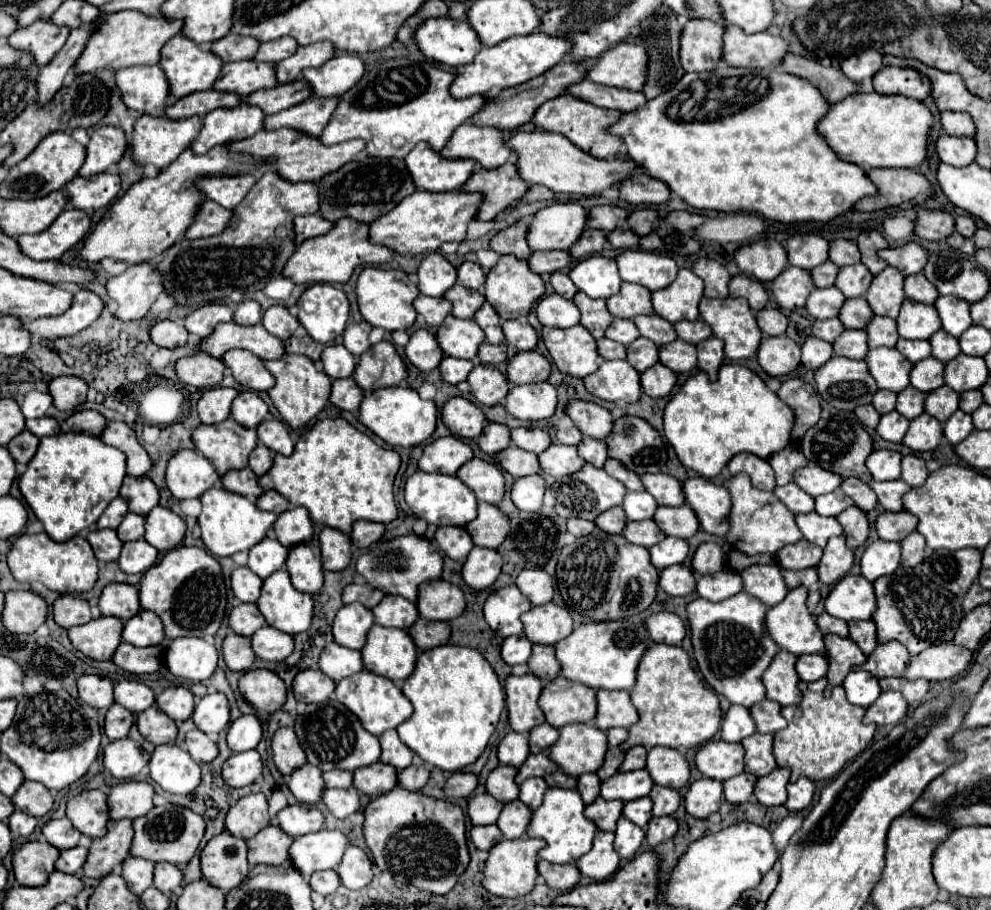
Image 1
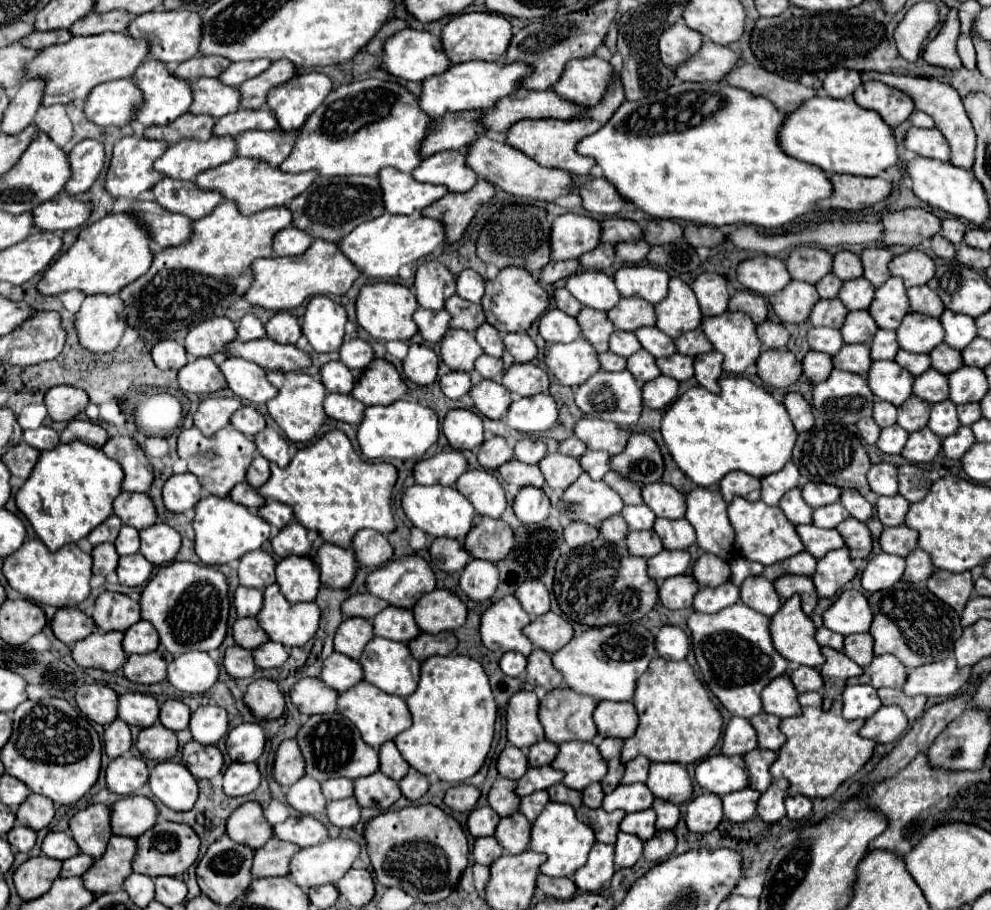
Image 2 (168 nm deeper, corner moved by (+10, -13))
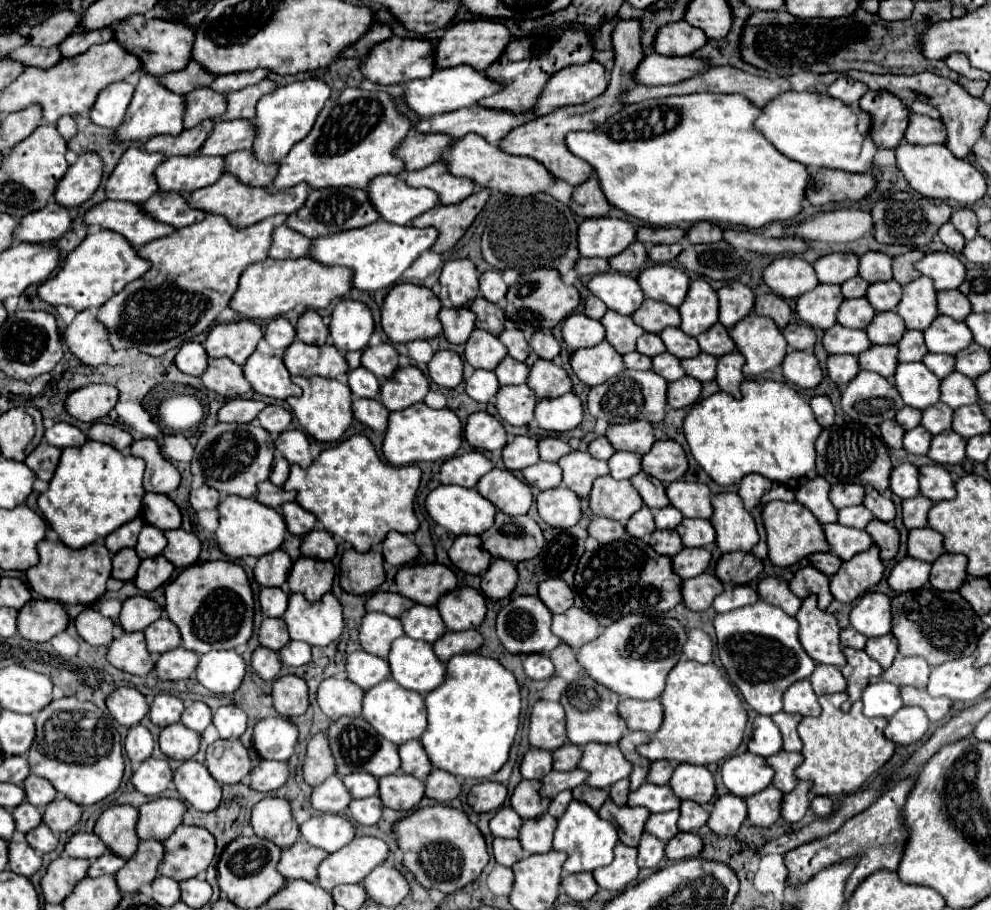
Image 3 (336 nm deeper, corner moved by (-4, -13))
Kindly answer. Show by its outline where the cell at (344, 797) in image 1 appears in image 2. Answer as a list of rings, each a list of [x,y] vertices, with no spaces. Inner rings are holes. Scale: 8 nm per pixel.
[[[346,797],[340,801],[330,801],[326,805],[326,815],[336,827],[354,827],[360,821],[360,807],[354,797]]]

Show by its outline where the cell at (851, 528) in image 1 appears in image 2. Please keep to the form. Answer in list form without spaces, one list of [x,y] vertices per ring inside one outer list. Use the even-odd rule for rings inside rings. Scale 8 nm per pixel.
[[[850,517],[842,525],[838,525],[836,529],[842,535],[846,547],[850,549],[852,559],[864,559],[864,557],[870,555],[870,551],[872,551],[872,535],[870,535],[868,527],[862,521],[856,521],[856,519]]]

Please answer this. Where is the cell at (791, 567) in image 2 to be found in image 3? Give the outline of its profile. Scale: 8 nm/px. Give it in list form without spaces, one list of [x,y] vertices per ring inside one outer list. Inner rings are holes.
[[[828,551],[828,553],[814,553],[814,555],[808,557],[808,561],[810,561],[810,565],[814,565],[822,573],[826,573],[828,577],[834,575],[840,569],[840,565],[842,565],[842,559],[836,557],[832,551]]]

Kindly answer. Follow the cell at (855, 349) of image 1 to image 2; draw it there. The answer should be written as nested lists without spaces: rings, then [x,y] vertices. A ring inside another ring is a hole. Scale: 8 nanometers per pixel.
[[[856,343],[856,345],[844,345],[834,357],[832,363],[836,369],[866,375],[870,369],[870,345],[868,343]]]

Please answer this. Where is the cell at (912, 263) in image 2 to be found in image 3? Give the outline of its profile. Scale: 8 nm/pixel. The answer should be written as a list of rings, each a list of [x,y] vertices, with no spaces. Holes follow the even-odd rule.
[[[944,251],[928,253],[920,263],[916,263],[916,269],[922,275],[932,277],[938,291],[958,289],[966,277],[964,263],[956,255],[944,253]]]

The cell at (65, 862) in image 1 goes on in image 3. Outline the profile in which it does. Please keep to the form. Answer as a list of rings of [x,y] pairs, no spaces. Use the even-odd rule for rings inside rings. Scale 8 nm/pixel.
[[[104,853],[102,857],[98,857],[92,865],[90,865],[90,869],[88,869],[88,875],[90,877],[100,877],[100,875],[114,875],[114,873],[118,873],[122,867],[124,867],[124,859],[122,857],[118,857],[118,855],[114,855],[114,853]]]

